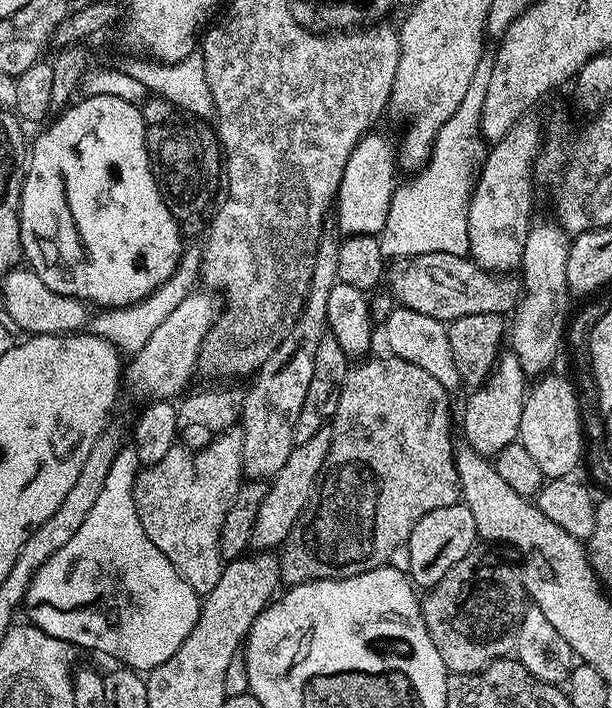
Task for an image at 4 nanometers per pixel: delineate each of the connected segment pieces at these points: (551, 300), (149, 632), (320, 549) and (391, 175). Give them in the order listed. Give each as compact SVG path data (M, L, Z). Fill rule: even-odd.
M536 223L529 227L519 266L519 271L524 272L523 296L516 301L516 307L510 316L510 351L518 358L518 362L522 362L522 370L528 378L543 377L551 369L548 367L555 362L560 344L562 348L566 340L564 296L569 295L566 282L569 243L569 233L559 227L547 228L544 224Z
M121 447L118 455L112 459L110 474L106 474L106 486L102 486L102 494L98 494L86 522L82 522L82 527L74 533L74 538L70 538L70 542L66 542L66 546L62 546L62 550L58 550L58 554L51 556L36 571L24 595L22 608L25 613L28 611L27 619L46 634L64 640L67 644L80 650L89 648L92 652L101 652L102 655L116 660L112 662L117 665L135 668L137 672L147 674L152 669L162 666L162 662L166 662L166 658L170 658L178 650L178 646L182 646L182 642L186 642L186 634L190 634L190 630L194 630L194 622L198 622L202 600L178 574L178 570L174 570L174 566L168 561L166 554L162 554L162 550L158 550L158 546L154 546L154 542L150 542L150 538L146 538L146 530L142 530L142 522L138 522L138 510L134 506L134 486L136 485L136 474L141 471L141 468L140 455L136 452L135 447Z
M391 354L383 355L378 357L377 360L365 359L360 362L365 362L365 364L360 364L357 368L355 365L344 380L344 389L340 392L336 412L332 415L330 421L332 441L326 454L326 462L318 474L316 485L312 488L312 496L308 499L304 512L290 530L290 534L284 539L278 552L280 578L285 585L304 584L307 580L341 580L342 578L350 578L363 572L369 572L375 568L385 567L388 564L390 554L394 554L394 550L398 550L398 546L407 544L408 536L414 530L418 518L430 514L430 510L450 506L461 499L454 439L452 440L452 416L448 413L449 392L443 388L441 382L438 382L433 375L428 374L421 367L412 365L410 362Z
M373 130L354 146L350 158L346 162L346 170L342 170L342 182L336 191L334 201L334 216L336 212L336 224L348 238L358 236L375 237L386 226L386 214L390 214L390 202L392 194L398 187L398 165L396 163L396 148L383 136L380 130Z

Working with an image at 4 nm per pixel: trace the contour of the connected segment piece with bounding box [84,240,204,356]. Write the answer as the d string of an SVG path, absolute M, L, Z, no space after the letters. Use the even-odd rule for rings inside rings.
M189 241L180 253L179 264L174 274L158 287L147 298L140 300L129 307L103 309L89 317L85 331L89 335L101 336L117 348L117 351L128 355L135 355L138 350L146 346L147 339L154 334L156 327L182 302L183 298L195 291L199 283L202 254L204 246L201 241Z

